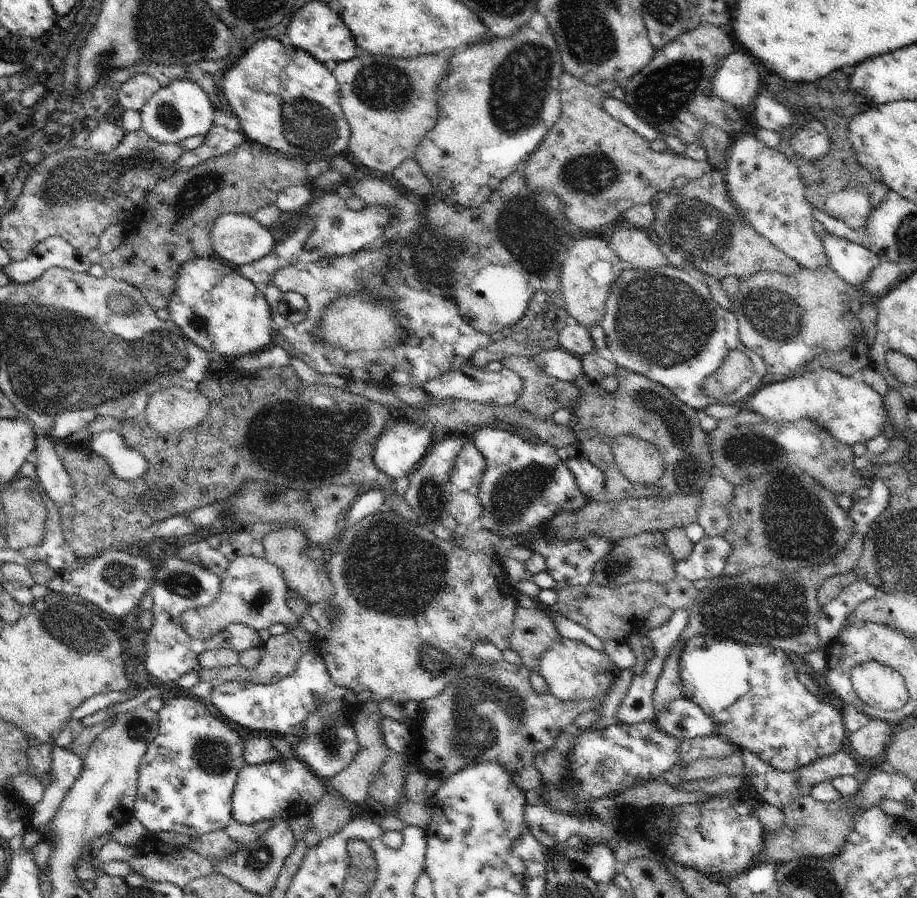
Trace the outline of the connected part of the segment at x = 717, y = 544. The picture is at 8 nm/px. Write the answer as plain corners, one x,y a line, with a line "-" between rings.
704,535
695,543
693,551
684,560
675,560
678,577
696,580
711,580
723,575
724,567
733,548
723,535

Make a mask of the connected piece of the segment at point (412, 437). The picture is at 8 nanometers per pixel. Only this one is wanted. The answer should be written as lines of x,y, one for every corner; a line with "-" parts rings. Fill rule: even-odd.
390,417
377,438
373,459
380,471
398,480
402,476
410,475
432,446
430,426
421,425
419,422
409,421
403,417

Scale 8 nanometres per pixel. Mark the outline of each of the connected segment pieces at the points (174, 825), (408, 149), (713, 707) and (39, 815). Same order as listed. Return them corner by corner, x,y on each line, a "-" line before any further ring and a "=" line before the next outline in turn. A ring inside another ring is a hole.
176,696
163,702
157,712
158,734
148,745
138,765
139,779
132,816
151,834
179,832
192,838
212,831
221,831
232,818
232,797
240,769
245,765
243,750
246,740
222,717
214,716
196,696
=
438,54
438,56
420,56
416,57
414,60
406,58
402,60
400,57
388,57
388,56
356,56
353,59
337,63
337,67
331,73
334,75
334,78
338,81
340,87
340,98
341,98
341,107
348,121
348,124
351,128
349,145
347,146
348,154
352,154
352,162
355,165
363,168
366,171
371,173
379,174
392,174
395,168
398,168
404,160
412,158
415,156
416,147
419,145
420,140
424,138
436,126
438,111
437,111
437,102
436,102
436,87
439,83
439,80
444,76
450,54
=
695,636
688,639
679,656
683,697
696,703
716,723
715,732
740,750
753,752
776,770
790,772
841,750
848,730
841,711
812,695
798,680
797,668
782,649
744,644
730,639
=
54,746
52,756
49,775
51,783
45,787
42,800
33,806
30,831
40,830
52,820
83,767
83,759
68,748

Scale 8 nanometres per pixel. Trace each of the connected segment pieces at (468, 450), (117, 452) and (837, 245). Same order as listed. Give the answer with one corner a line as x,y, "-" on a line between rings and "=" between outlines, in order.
472,440
461,448
451,468
450,480
455,490
474,491
479,482
484,482
485,460
=
118,431
93,434
89,439
89,447
109,464
112,481
120,479
132,482
146,472
146,459
140,452
130,448
=
824,232
821,236
827,265
848,284
860,286
882,264
875,254
857,242

